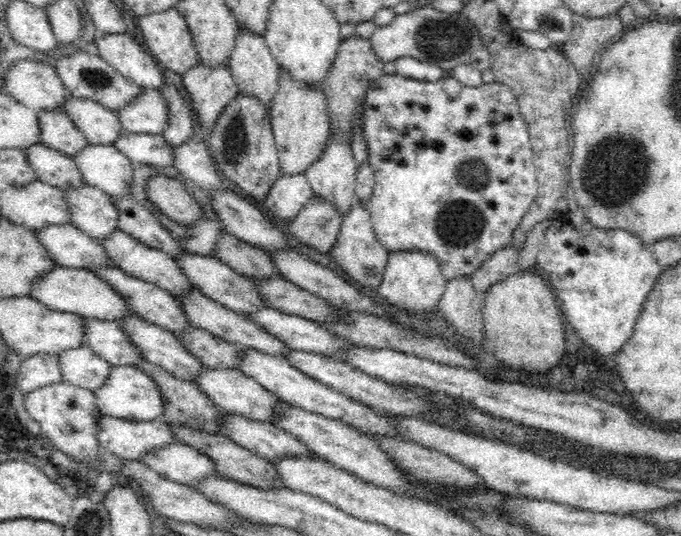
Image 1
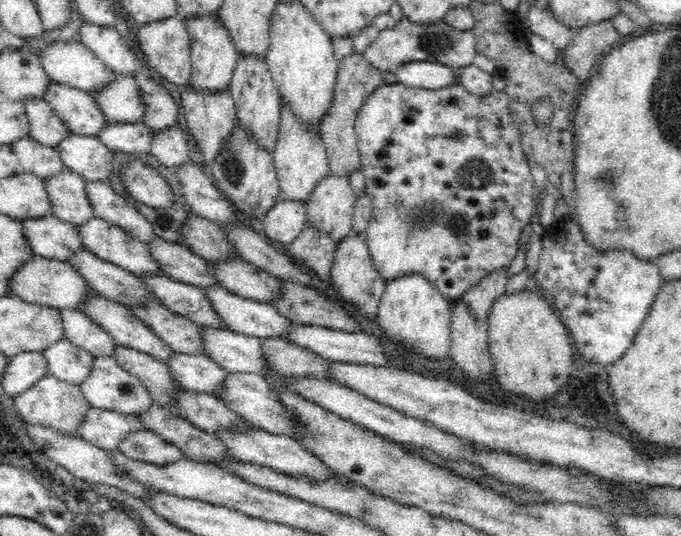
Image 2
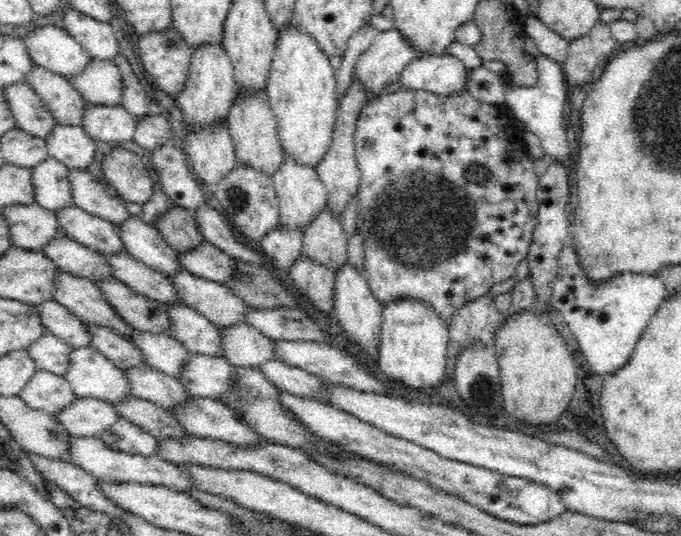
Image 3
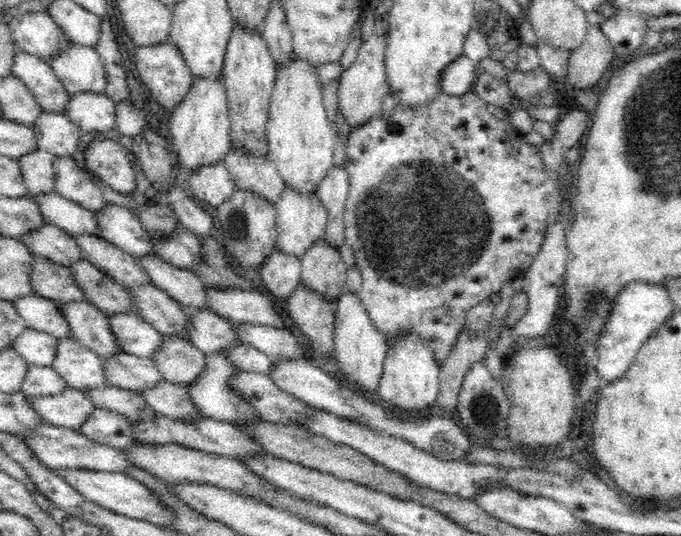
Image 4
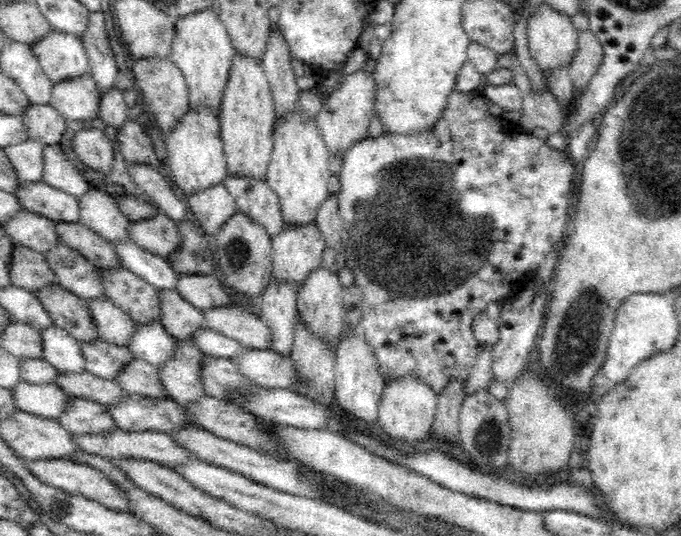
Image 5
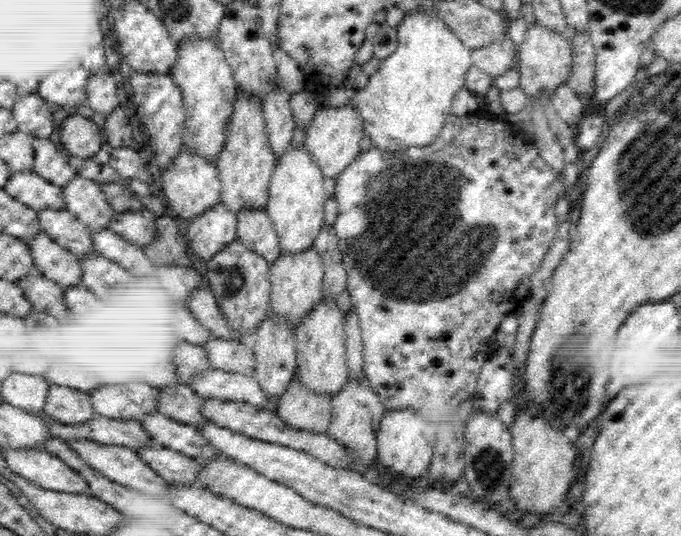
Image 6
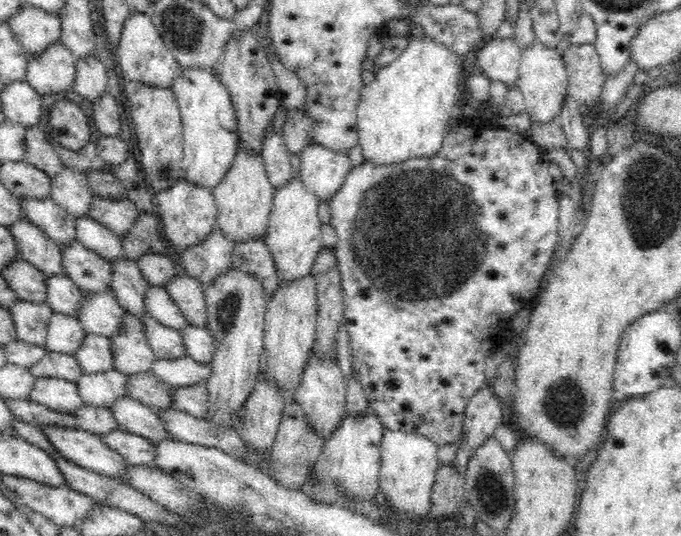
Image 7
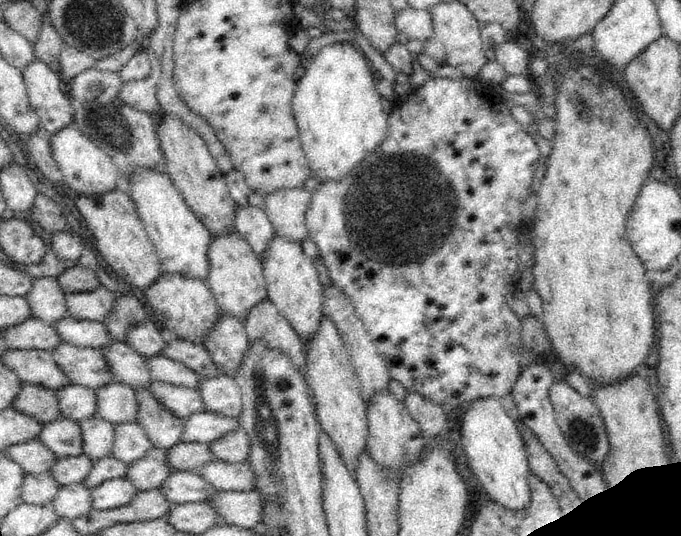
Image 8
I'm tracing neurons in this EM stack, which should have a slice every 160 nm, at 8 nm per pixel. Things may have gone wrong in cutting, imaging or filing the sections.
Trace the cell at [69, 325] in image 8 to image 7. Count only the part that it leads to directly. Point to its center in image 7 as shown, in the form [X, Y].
[98, 238]

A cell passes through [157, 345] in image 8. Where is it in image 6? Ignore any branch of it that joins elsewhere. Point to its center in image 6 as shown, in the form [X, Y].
[177, 282]

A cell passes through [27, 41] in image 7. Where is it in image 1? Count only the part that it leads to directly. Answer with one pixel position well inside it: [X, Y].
[144, 113]

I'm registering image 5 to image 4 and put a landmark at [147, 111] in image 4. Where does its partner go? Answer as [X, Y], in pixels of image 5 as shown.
[147, 111]

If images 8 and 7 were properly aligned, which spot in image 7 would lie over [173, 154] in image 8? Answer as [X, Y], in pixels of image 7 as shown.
[233, 96]

